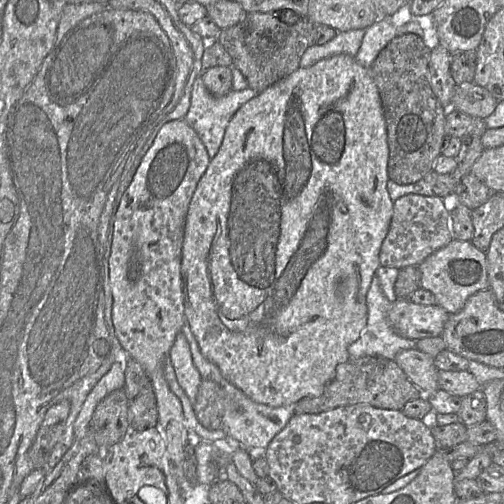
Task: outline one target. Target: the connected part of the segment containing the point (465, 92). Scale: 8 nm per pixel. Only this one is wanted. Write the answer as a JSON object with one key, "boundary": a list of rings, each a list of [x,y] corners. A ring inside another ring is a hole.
{"boundary":[[[465,82],[456,85],[449,109],[484,119],[494,112],[497,104],[498,100],[488,90],[474,82]]]}

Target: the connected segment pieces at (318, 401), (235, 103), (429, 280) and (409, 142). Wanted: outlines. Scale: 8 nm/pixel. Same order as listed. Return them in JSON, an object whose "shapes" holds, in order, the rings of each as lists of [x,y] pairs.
{"shapes":[[[[364,356],[358,359],[350,359],[346,366],[341,366],[336,378],[327,385],[321,395],[300,400],[293,405],[293,412],[296,415],[319,414],[356,404],[368,404],[380,409],[402,410],[407,402],[423,395],[425,394],[410,381],[394,360]]],[[[200,77],[195,79],[191,92],[191,105],[185,121],[196,131],[202,140],[210,158],[215,157],[220,149],[226,129],[239,108],[256,97],[259,93],[251,88],[244,90],[231,90],[224,96],[212,95]]],[[[452,239],[446,246],[429,255],[419,265],[420,287],[431,292],[436,298],[436,305],[442,307],[450,315],[459,312],[469,296],[488,288],[487,255],[476,248],[471,241]]],[[[415,33],[395,36],[378,54],[369,70],[377,85],[387,126],[388,177],[400,185],[423,180],[441,155],[445,138],[445,109],[429,83],[431,49]]]]}

